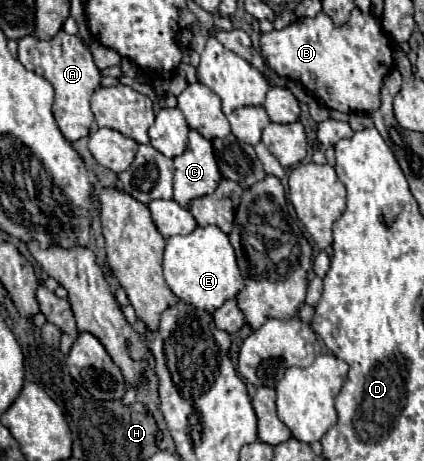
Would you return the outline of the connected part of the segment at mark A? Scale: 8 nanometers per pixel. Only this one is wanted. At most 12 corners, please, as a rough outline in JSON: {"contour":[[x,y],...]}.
{"contour":[[26,36],[18,60],[54,86],[68,142],[88,136],[100,70],[78,36]]}

